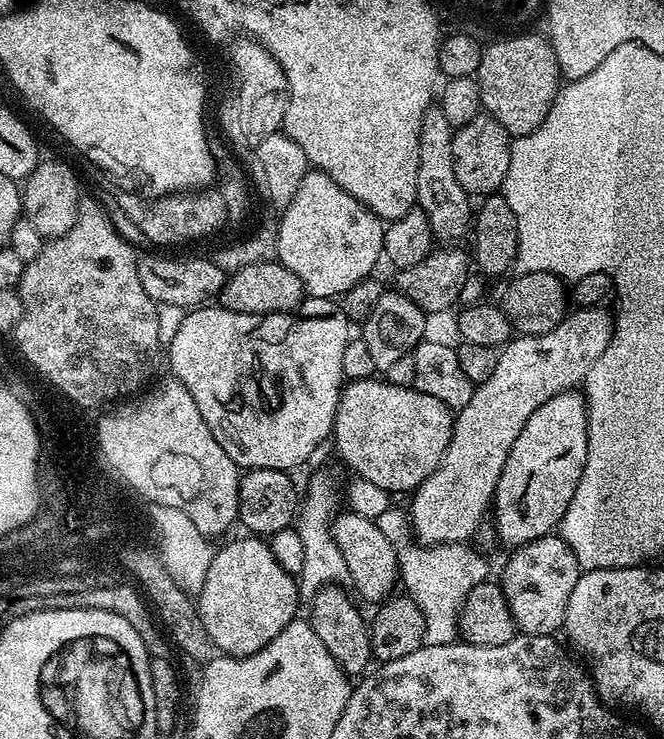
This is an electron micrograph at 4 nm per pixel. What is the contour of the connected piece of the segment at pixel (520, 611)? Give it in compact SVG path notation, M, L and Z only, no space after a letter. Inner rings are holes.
M549 534L519 545L504 564L504 577L498 580L510 606L517 629L529 636L550 636L559 633L566 618L566 602L570 590L582 571L574 550L558 534Z

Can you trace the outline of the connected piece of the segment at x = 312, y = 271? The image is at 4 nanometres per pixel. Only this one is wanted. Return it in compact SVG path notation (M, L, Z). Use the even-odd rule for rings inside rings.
M309 170L280 216L276 255L286 270L294 270L294 274L302 278L304 291L309 297L340 298L359 280L365 279L371 273L368 271L382 260L385 227L385 221L373 214L361 200L342 190L342 186L338 186L338 182L331 180L325 172Z

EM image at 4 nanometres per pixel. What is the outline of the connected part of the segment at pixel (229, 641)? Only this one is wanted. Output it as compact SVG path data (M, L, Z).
M244 534L241 540L232 540L213 551L202 590L198 593L198 611L205 634L211 640L211 647L225 656L249 656L262 650L262 646L269 644L290 621L297 619L296 607L300 603L297 577L282 570L268 543L252 534Z

